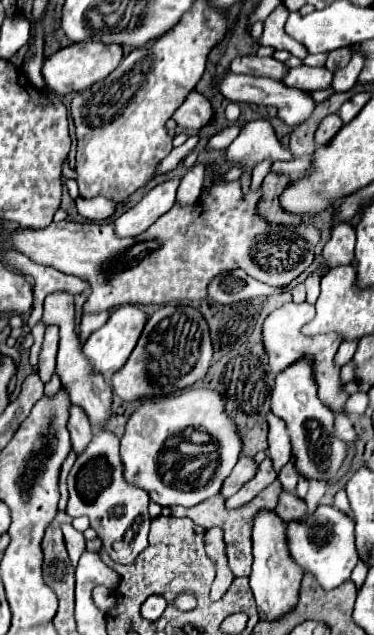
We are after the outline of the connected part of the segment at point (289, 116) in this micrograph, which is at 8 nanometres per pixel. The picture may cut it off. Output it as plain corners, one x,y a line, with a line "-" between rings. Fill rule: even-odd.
225,73
223,79
217,85
219,93
233,103
251,103
251,105
275,105
279,109
279,119
283,119
287,125
299,125
303,123
315,109
313,99
309,93
299,91
299,89
289,89
281,81
271,81
267,77
249,77
249,75
235,75
235,73

